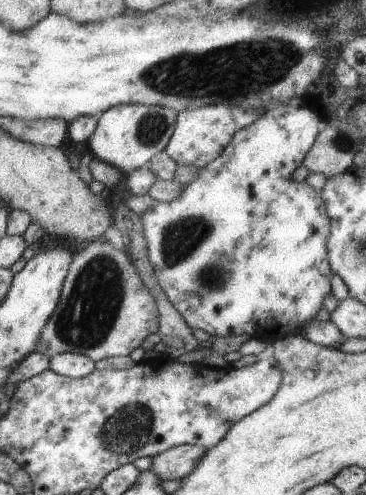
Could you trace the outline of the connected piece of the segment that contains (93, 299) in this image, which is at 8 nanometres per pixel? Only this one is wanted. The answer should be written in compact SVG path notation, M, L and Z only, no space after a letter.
M93 239L74 252L64 276L59 300L51 316L44 322L33 351L47 358L57 353L79 353L93 362L109 356L126 356L139 347L148 334L158 332L158 310L151 293L139 278L125 251L114 247L106 239Z

